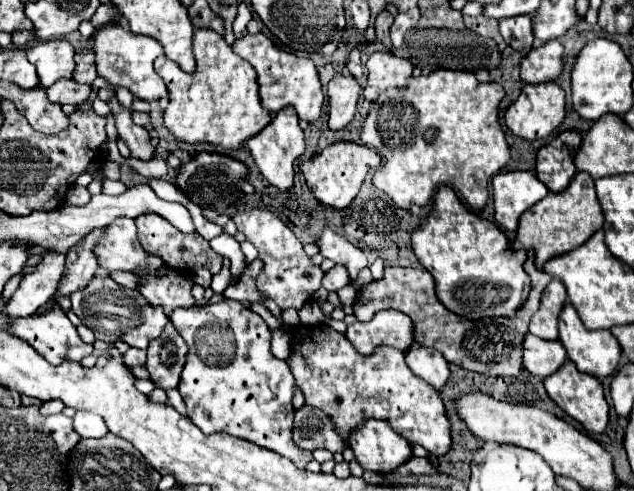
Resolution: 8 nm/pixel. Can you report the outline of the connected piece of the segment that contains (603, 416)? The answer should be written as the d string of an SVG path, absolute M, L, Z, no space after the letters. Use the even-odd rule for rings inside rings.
M566 361L554 375L544 379L544 387L548 395L556 401L556 405L566 411L570 417L574 417L588 433L602 433L608 425L608 403L604 399L602 383L574 367L574 363Z

